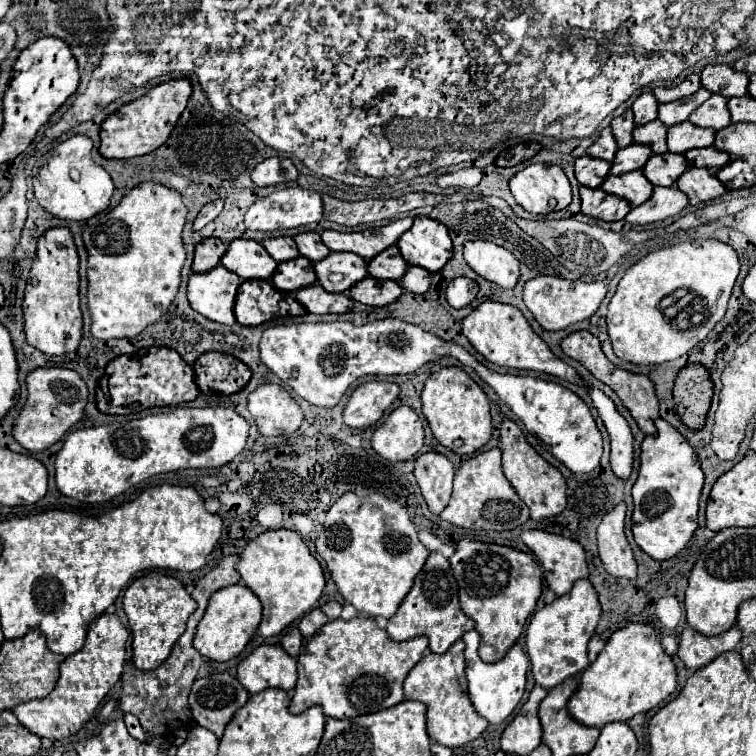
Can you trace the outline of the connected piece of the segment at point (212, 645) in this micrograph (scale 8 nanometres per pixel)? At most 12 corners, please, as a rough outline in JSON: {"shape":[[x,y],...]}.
{"shape":[[245,585],[211,595],[193,647],[229,661],[261,621]]}

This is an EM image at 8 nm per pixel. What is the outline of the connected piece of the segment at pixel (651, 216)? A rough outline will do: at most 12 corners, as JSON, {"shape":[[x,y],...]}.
{"shape":[[655,187],[651,199],[633,207],[625,221],[647,225],[681,213],[687,195]]}

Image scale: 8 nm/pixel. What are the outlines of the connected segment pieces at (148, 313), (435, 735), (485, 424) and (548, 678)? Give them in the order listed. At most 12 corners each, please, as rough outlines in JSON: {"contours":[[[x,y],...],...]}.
{"contours":[[[141,183],[89,221],[95,339],[135,337],[181,283],[187,207]],[[463,641],[425,655],[405,699],[427,705],[427,733],[447,747],[477,739],[489,721],[467,693]],[[459,367],[421,391],[433,437],[471,455],[491,439],[489,399]],[[575,581],[533,615],[527,653],[551,689],[589,667],[601,605]]]}

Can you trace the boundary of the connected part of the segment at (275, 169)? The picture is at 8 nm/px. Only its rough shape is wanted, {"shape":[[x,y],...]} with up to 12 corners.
{"shape":[[287,157],[259,163],[251,179],[257,187],[291,183],[297,169]]}

